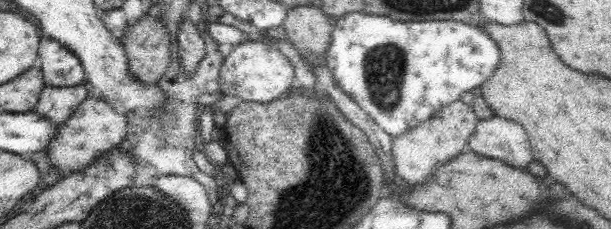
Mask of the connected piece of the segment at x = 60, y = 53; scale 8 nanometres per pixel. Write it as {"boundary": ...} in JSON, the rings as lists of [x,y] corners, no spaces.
{"boundary":[[[41,36],[38,59],[47,87],[73,87],[84,83],[84,69],[81,62],[58,41]]]}

